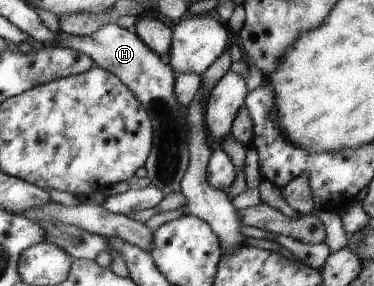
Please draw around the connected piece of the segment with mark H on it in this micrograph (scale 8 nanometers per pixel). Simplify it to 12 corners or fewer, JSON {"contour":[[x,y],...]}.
{"contour":[[115,23],[56,32],[117,75],[152,116],[147,177],[165,194],[189,170],[190,110],[177,71]]}

